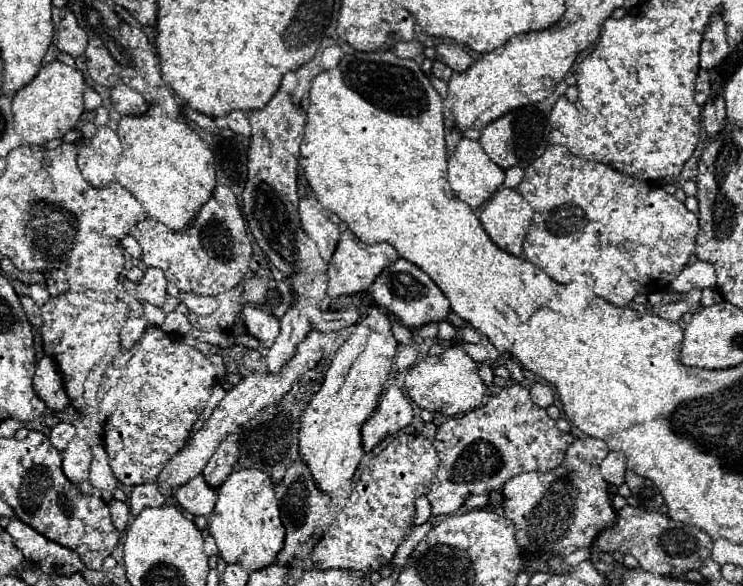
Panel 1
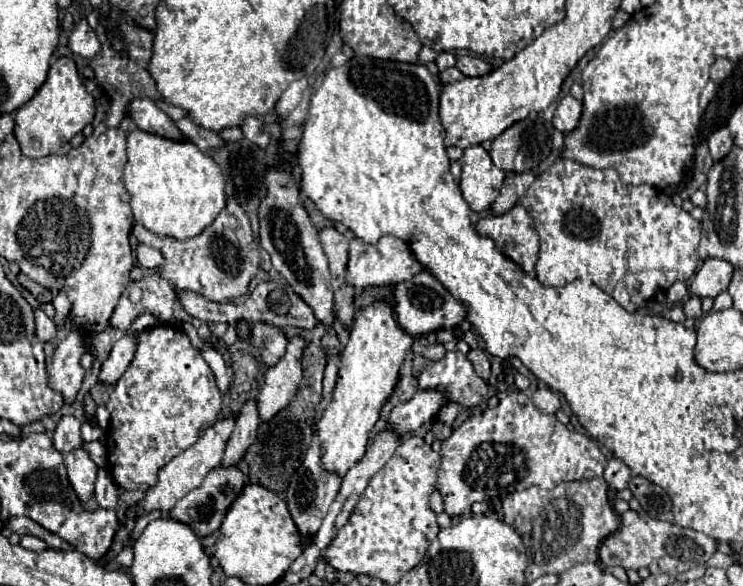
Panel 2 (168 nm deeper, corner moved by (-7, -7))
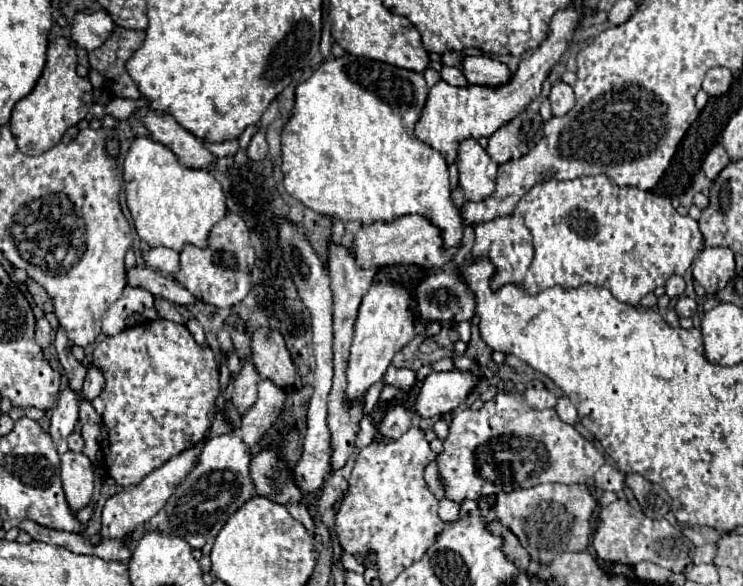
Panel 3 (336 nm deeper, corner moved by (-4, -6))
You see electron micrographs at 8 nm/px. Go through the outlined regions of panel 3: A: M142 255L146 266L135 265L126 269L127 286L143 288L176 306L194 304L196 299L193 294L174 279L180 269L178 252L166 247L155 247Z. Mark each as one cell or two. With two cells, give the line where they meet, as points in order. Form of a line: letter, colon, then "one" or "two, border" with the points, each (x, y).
A: two, border (145, 266), (159, 271), (173, 277)

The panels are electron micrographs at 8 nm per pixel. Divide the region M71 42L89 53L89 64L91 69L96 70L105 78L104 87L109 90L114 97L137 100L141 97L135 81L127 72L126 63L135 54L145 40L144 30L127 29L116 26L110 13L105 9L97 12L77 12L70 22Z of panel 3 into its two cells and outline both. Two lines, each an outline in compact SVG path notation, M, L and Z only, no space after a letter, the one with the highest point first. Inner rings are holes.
M105 9L97 12L77 12L70 22L71 42L91 52L105 42L116 27L110 13Z
M116 26L105 42L91 50L89 64L105 78L104 87L114 97L137 100L141 97L135 81L127 72L126 63L145 40L144 30Z

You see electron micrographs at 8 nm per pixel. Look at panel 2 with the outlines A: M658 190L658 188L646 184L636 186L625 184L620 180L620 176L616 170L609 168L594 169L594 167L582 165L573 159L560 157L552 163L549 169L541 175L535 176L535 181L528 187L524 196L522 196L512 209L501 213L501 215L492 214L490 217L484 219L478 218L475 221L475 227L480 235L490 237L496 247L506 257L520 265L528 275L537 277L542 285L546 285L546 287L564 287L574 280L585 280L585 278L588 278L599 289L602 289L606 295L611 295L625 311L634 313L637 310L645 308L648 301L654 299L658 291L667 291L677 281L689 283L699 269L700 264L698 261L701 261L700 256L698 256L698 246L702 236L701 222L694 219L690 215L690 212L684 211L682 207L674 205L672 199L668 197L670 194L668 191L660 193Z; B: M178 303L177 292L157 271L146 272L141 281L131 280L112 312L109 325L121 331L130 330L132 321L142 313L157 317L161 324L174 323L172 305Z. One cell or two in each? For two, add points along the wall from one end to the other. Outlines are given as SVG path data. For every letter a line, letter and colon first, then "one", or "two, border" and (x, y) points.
A: two, border (518, 202), (531, 216), (539, 236), (539, 249), (534, 264), (535, 275)
B: one

